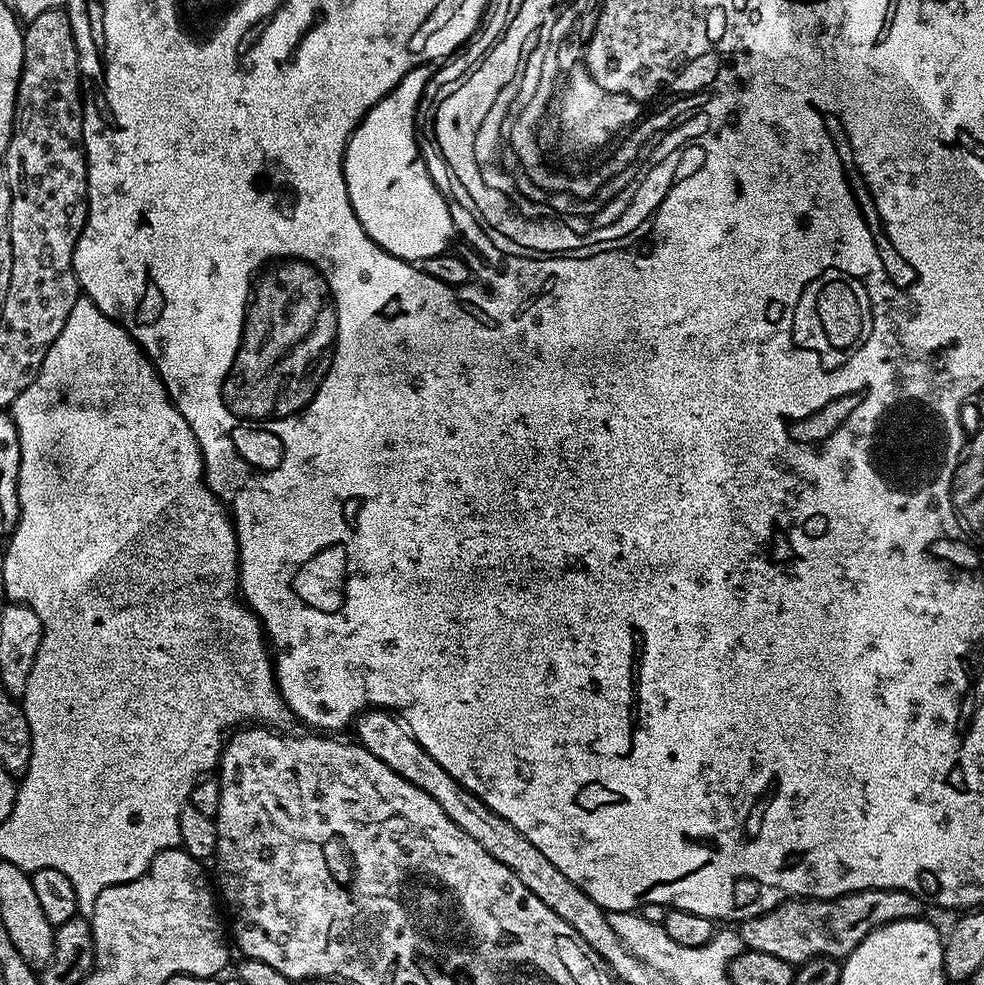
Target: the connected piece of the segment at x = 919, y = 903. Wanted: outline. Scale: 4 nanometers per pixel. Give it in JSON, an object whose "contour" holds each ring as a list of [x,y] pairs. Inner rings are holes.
{"contour":[[[867,888],[861,892],[847,892],[845,896],[835,896],[829,900],[789,898],[766,914],[743,921],[739,925],[738,931],[747,949],[762,954],[774,954],[774,958],[782,958],[782,962],[799,966],[805,964],[807,960],[813,960],[819,956],[833,958],[849,956],[858,946],[858,942],[862,942],[862,938],[866,938],[866,934],[870,934],[874,929],[886,926],[890,922],[921,919],[925,915],[924,908],[926,908],[925,901],[919,900],[906,890]]]}

